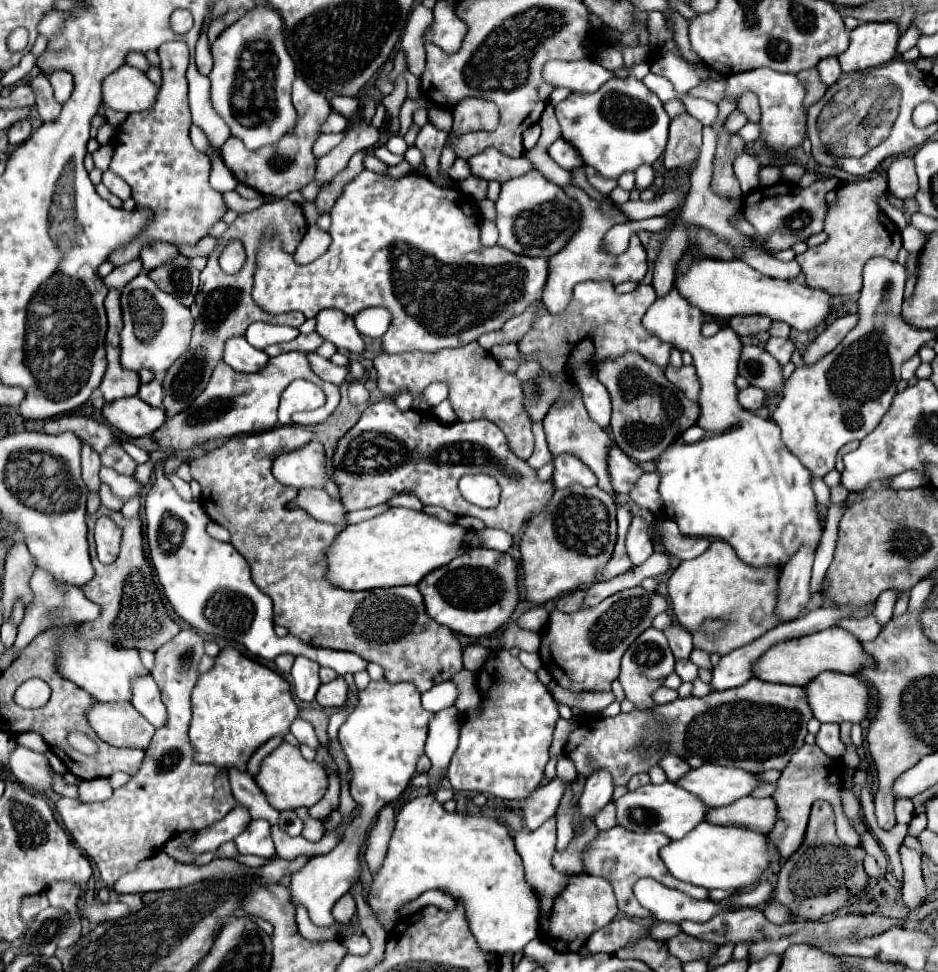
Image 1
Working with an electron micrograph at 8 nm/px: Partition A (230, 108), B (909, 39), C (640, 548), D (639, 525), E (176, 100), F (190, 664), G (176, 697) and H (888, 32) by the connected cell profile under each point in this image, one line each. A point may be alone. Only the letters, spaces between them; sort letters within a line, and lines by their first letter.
A
B
C D
E
F G
H

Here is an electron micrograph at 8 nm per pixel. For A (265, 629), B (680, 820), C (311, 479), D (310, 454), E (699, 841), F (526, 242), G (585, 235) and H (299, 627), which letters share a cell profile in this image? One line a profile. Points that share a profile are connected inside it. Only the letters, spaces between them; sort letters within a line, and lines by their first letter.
A
B
C D
E
F
G
H

